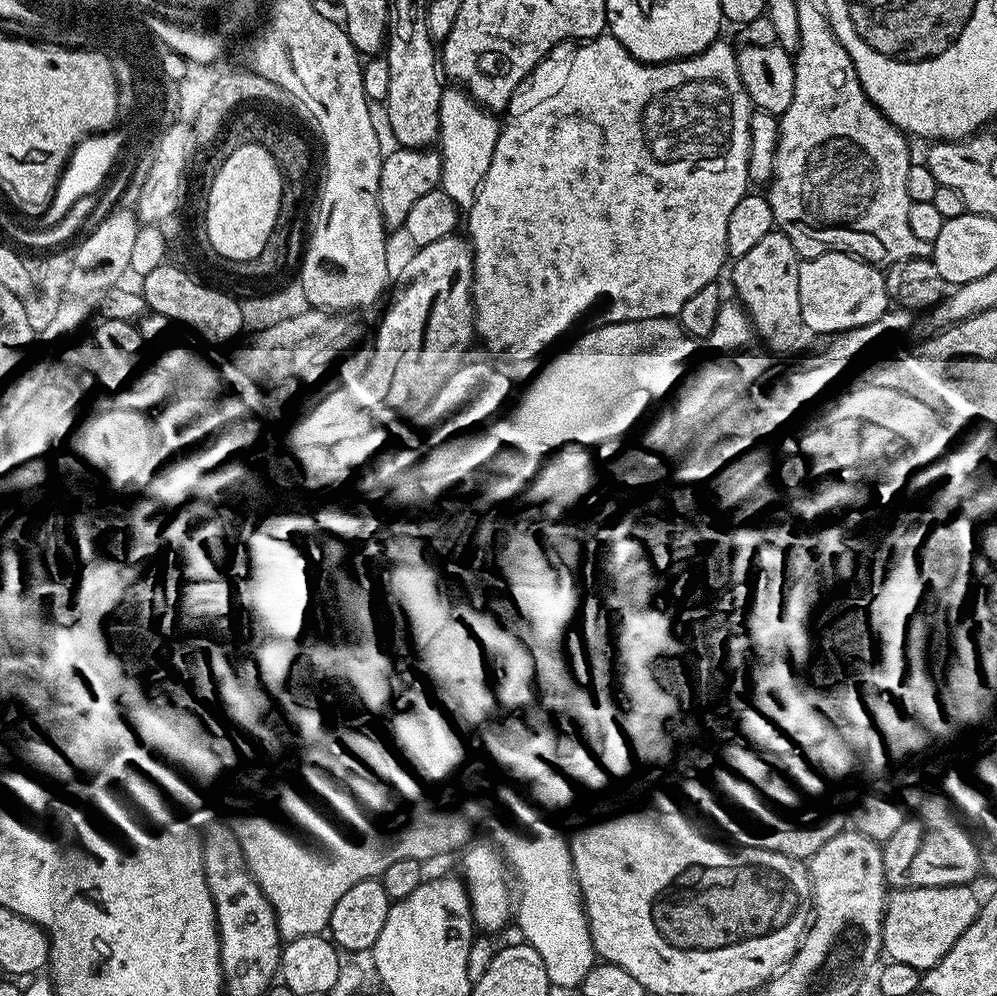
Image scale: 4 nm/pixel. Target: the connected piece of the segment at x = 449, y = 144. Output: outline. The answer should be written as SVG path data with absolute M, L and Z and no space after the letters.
M459 86L443 89L438 118L438 151L442 162L439 187L450 194L450 198L454 198L459 208L467 210L474 202L476 191L482 186L482 178L486 178L486 170L490 170L490 158L494 158L494 146L498 142L502 124L493 113L487 108L481 108Z

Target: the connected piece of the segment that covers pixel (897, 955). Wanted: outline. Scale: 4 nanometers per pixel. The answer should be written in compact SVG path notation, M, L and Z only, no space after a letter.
M966 884L954 886L926 886L925 888L901 888L889 895L884 910L882 926L882 952L889 961L906 963L919 970L927 970L937 964L962 938L962 934L980 913L981 897L972 893Z

